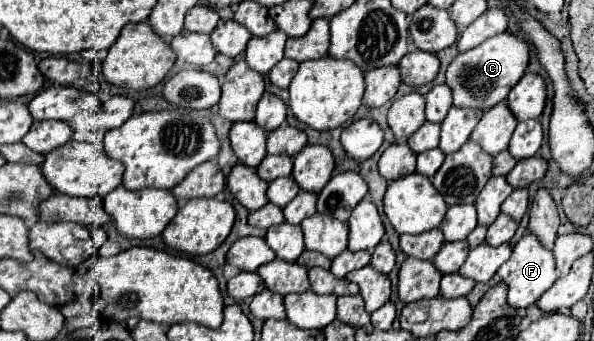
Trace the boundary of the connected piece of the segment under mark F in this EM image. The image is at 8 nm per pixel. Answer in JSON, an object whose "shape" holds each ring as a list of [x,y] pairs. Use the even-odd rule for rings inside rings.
{"shape":[[[527,234],[523,236],[515,246],[513,246],[513,254],[511,258],[497,270],[497,276],[499,280],[507,286],[507,302],[509,306],[513,308],[527,308],[531,304],[535,304],[541,294],[545,290],[549,290],[555,280],[557,280],[557,270],[555,270],[555,258],[553,258],[553,252],[547,250],[545,246],[541,246],[541,242],[533,236],[533,234]]]}

